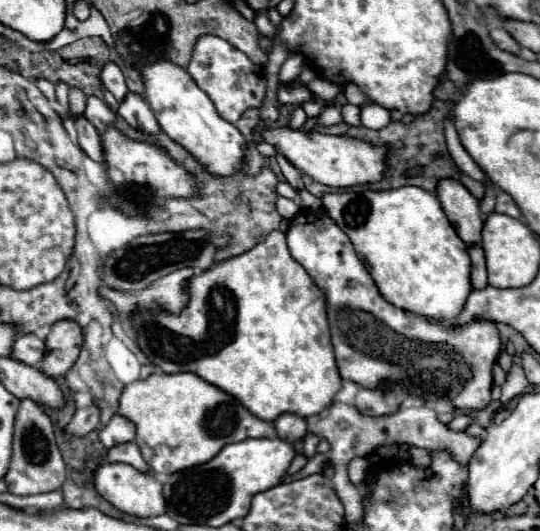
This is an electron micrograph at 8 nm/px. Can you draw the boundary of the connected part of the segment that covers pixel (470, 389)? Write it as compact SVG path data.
M299 210L297 216L291 220L289 224L289 230L287 230L287 246L289 246L289 252L291 256L311 274L311 278L315 280L315 284L327 294L327 314L329 314L329 326L331 326L331 338L333 338L333 346L335 346L335 356L337 356L337 366L339 366L339 374L343 380L351 380L363 388L377 388L379 382L383 380L389 380L389 382L395 382L395 384L403 384L407 394L409 396L419 396L423 400L439 400L439 398L447 398L451 400L451 404L459 410L469 410L469 412L477 412L477 410L483 410L491 404L491 386L493 386L493 374L491 374L491 368L493 364L497 362L497 356L501 352L501 336L499 336L499 330L493 322L487 322L487 320L473 320L471 324L465 324L465 326L451 326L451 324L443 324L443 322L437 322L437 320L429 320L425 316L417 316L417 314L411 314L411 312L405 312L401 308L395 308L391 304L387 304L383 300L383 296L379 296L379 290L375 288L375 282L371 280L365 264L355 256L355 250L353 250L353 244L347 240L347 234L335 224L335 220L331 220L327 214L321 214L317 220L313 222L301 222L301 212L323 212L323 210Z

